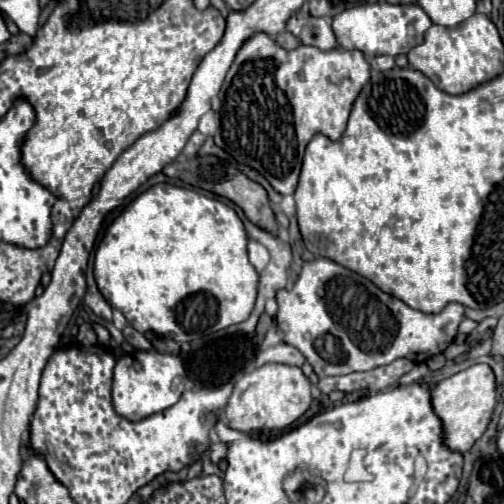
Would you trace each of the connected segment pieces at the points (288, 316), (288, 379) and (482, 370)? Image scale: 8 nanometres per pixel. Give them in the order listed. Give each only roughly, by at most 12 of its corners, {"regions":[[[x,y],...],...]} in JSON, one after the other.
{"regions":[[[329,260],[277,292],[317,376],[425,362],[461,304],[425,314]],[[263,364],[235,382],[225,420],[283,430],[309,410],[299,366]],[[473,364],[433,386],[445,444],[467,452],[487,430],[497,380]]]}

